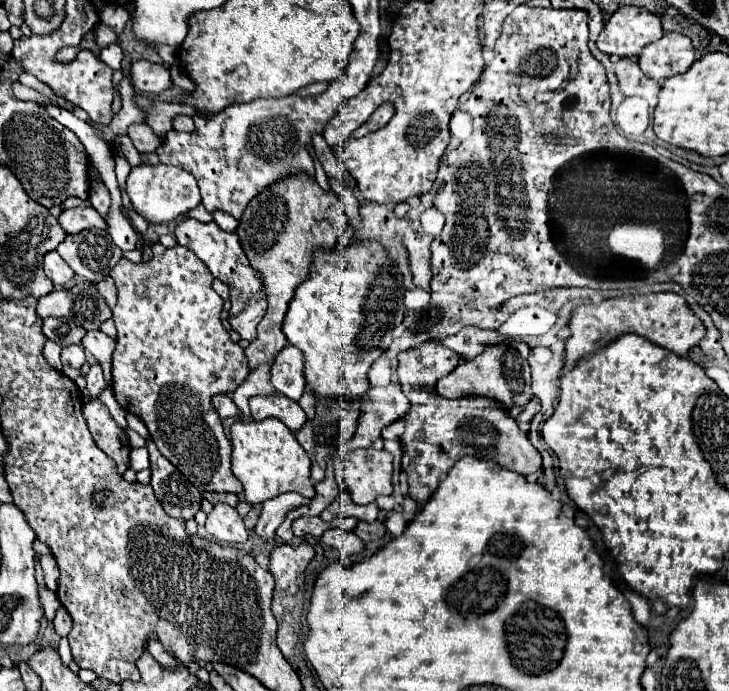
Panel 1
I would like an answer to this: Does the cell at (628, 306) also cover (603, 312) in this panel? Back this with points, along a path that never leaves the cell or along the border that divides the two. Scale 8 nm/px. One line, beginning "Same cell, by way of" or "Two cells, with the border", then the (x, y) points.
Same cell, by way of (604, 309)

